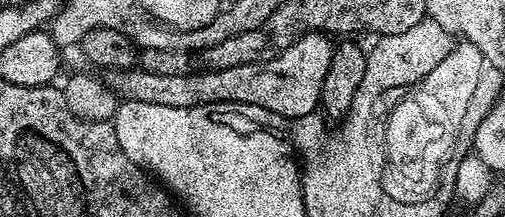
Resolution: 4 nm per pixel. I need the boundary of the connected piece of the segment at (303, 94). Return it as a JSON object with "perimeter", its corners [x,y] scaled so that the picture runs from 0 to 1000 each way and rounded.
{"perimeter":[[[618,147],[586,175],[564,226],[550,226],[543,267],[527,263],[523,276],[501,290],[471,295],[461,313],[440,323],[412,323],[390,313],[366,346],[323,350],[265,313],[261,323],[222,327],[212,359],[220,415],[250,465],[321,484],[331,498],[386,498],[410,479],[489,479],[505,498],[521,498],[529,516],[549,525],[552,539],[578,553],[578,544],[604,544],[622,502],[630,502],[636,465],[636,410],[642,359],[657,295],[663,235],[661,198],[651,198],[653,161],[644,147]]]}

